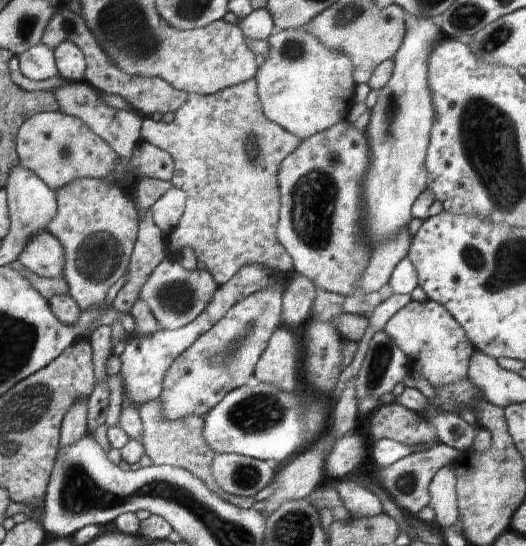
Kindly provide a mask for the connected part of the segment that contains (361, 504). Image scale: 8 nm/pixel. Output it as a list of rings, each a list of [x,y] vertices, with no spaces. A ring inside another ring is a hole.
[[[333,478],[331,488],[338,493],[343,506],[353,518],[369,518],[383,514],[381,500],[363,484],[357,484],[355,480],[348,478]]]

